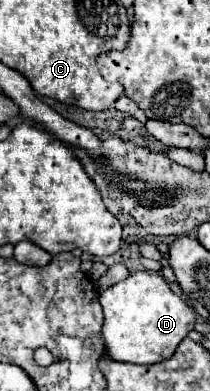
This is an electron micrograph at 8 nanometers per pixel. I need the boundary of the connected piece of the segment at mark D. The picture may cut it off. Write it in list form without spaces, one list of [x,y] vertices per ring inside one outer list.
[[[136,271],[100,293],[104,323],[100,331],[108,357],[134,365],[156,365],[170,359],[180,341],[194,329],[194,309],[166,283],[160,273]]]

